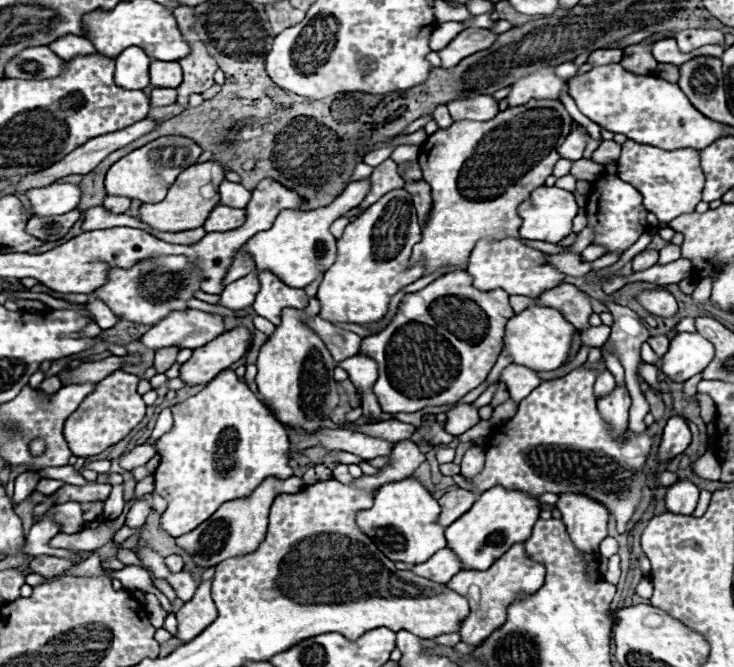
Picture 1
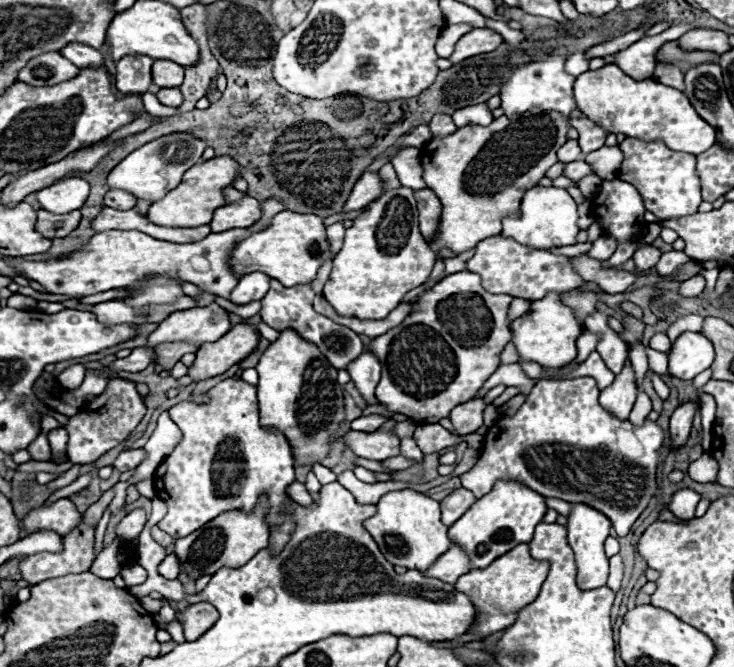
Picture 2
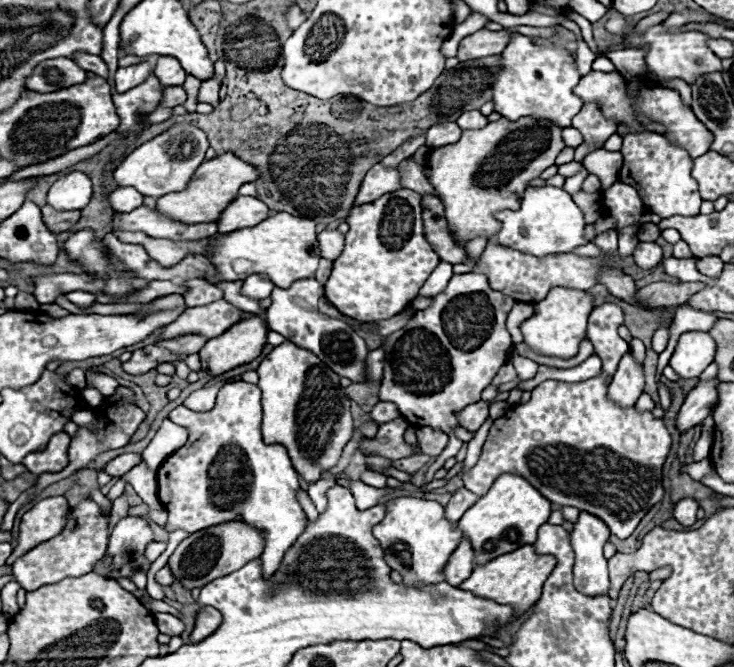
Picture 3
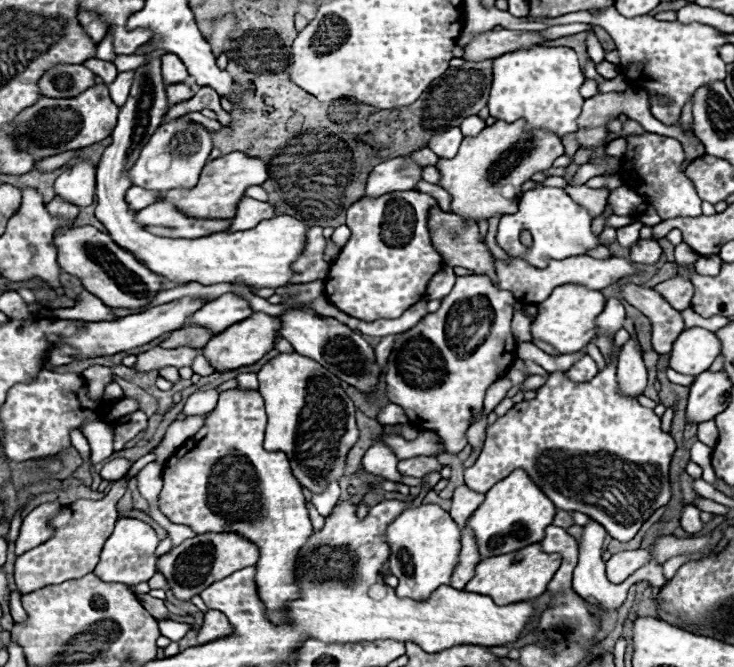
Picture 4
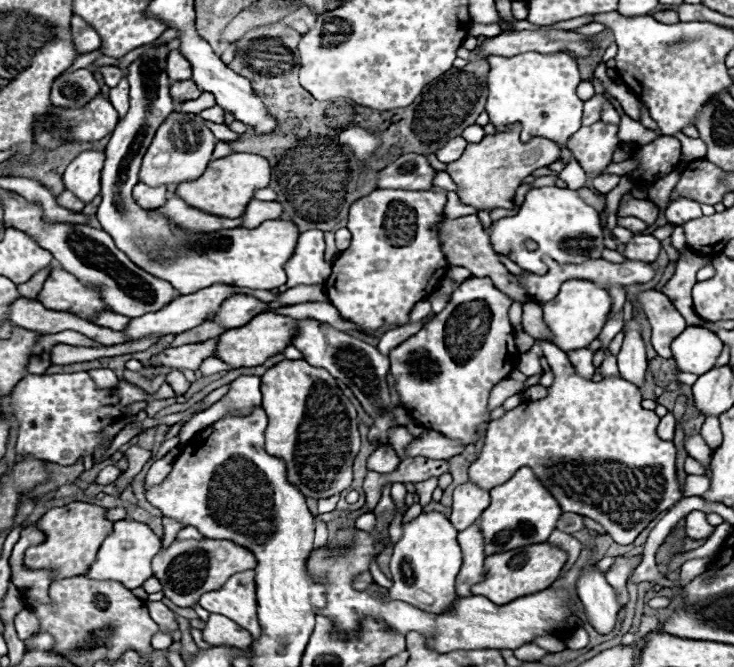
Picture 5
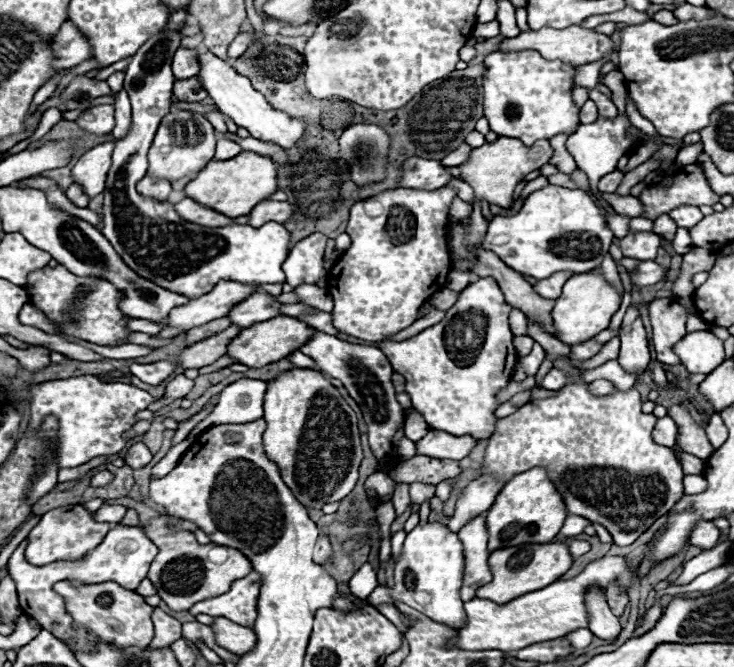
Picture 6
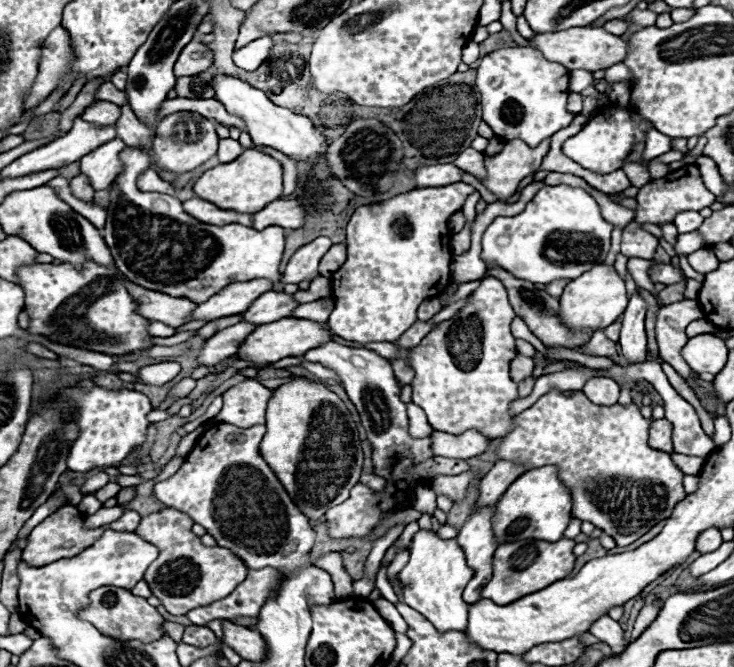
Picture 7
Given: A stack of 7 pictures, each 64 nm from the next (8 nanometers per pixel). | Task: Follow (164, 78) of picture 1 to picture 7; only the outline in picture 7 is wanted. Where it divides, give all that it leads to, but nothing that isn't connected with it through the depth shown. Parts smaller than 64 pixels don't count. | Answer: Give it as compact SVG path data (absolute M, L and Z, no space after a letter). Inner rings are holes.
M192 38L184 50L180 52L176 66L174 66L174 74L176 76L192 76L192 74L200 74L204 70L208 70L214 64L214 54L208 48L206 42L202 42L200 38Z

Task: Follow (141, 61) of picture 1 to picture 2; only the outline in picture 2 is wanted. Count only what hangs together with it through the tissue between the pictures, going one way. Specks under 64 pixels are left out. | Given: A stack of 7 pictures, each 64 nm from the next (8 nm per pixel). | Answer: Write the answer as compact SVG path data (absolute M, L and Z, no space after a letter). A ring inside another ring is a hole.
M124 56L116 62L116 88L120 92L144 92L152 84L152 58Z

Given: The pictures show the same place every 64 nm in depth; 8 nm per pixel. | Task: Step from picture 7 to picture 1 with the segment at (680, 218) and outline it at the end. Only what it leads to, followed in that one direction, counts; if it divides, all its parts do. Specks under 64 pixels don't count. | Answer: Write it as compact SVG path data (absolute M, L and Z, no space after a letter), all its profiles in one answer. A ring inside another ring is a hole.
M626 140L622 144L622 154L618 160L618 178L632 184L644 196L646 210L656 214L660 226L682 214L692 214L696 204L702 200L704 174L700 170L700 152L692 148L662 150L656 146Z

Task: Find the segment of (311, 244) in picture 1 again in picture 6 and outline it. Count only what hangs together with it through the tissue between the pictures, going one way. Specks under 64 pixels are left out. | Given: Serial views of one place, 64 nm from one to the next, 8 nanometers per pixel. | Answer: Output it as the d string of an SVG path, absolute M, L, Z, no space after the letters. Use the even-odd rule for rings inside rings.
M180 8L170 14L166 20L166 28L160 34L154 34L140 50L132 56L128 68L126 68L126 80L124 88L130 96L132 102L132 128L130 134L124 140L116 140L114 154L112 154L112 168L108 172L108 182L104 190L104 208L102 208L102 234L112 242L116 252L124 258L124 264L136 274L148 278L150 282L156 282L158 286L164 286L166 290L172 290L176 294L184 294L186 298L198 298L200 294L208 294L220 280L232 280L232 282L242 282L242 284L282 284L284 274L282 274L282 262L286 260L288 252L288 242L290 234L284 226L278 222L268 222L262 228L252 228L248 224L230 224L222 228L206 228L206 226L196 226L192 222L184 222L170 200L158 202L154 198L144 198L136 192L136 182L140 180L140 168L148 168L148 148L152 144L152 138L156 134L156 128L160 120L170 112L170 96L172 96L172 82L176 80L172 76L172 58L174 52L180 48L182 34L180 28L186 26L190 18L188 8ZM416 156L408 158L400 170L404 172L400 186L416 190L436 190L446 186L454 178L454 174L444 164Z

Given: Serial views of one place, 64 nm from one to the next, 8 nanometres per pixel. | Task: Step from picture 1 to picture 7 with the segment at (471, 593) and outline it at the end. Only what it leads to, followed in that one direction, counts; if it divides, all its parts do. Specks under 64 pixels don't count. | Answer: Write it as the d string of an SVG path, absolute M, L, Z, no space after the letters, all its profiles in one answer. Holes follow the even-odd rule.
M562 538L558 542L546 540L520 540L520 542L506 542L500 544L494 554L494 576L482 588L482 598L490 598L496 604L510 604L522 596L538 592L552 582L564 580L576 564L576 556L572 554L572 546L576 542L572 538Z

